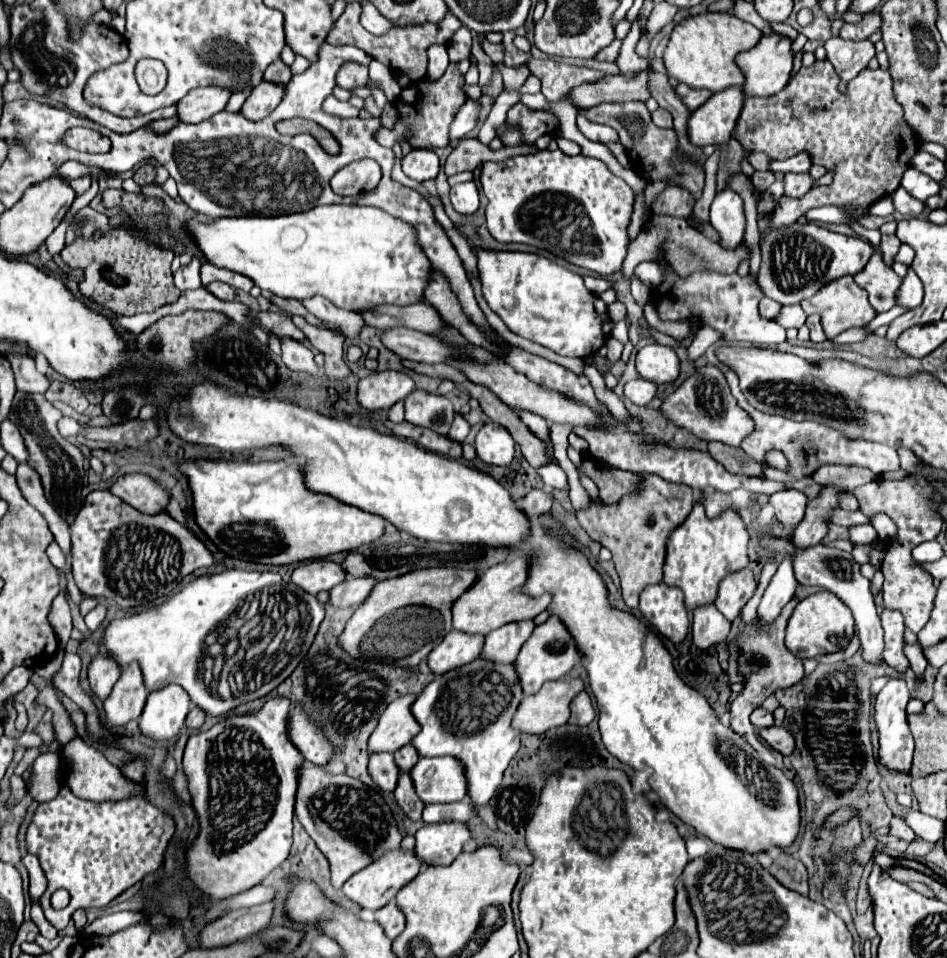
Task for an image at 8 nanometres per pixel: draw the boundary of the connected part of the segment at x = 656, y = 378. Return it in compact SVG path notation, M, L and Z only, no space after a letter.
M652 343L638 351L636 369L644 379L656 385L670 383L676 381L680 373L680 359L672 347Z

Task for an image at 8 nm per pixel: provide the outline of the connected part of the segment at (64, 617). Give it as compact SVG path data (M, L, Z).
M62 591L56 601L52 603L52 611L50 611L50 625L54 627L60 647L64 649L68 639L70 639L70 631L72 631L72 617L70 617L70 607L66 601L66 591Z

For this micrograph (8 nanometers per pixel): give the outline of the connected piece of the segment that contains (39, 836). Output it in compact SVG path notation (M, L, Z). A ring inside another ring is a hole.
M62 783L62 789L52 801L40 803L36 809L36 815L32 819L26 833L26 845L28 853L36 850L36 855L40 857L40 865L45 870L48 879L46 893L40 898L40 905L43 908L47 920L56 929L64 929L68 921L72 919L76 909L90 909L90 907L106 907L110 899L126 891L128 887L136 885L142 881L142 877L156 873L158 867L164 861L166 847L176 831L174 819L164 813L162 809L154 807L148 799L146 793L138 793L128 799L120 801L86 801L76 797L66 783ZM56 889L66 889L70 893L70 905L66 909L52 909L50 897Z

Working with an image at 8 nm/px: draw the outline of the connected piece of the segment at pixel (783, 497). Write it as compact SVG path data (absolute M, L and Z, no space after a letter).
M786 489L770 495L770 505L776 511L776 519L786 527L796 527L804 517L808 497L796 489Z

